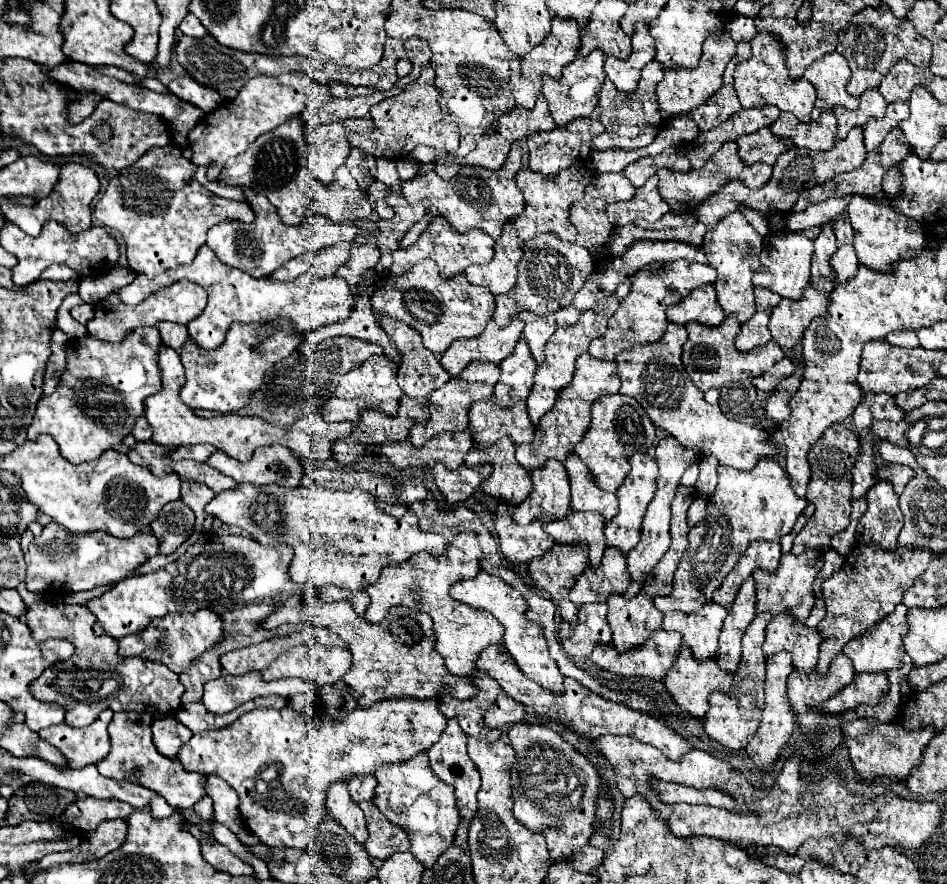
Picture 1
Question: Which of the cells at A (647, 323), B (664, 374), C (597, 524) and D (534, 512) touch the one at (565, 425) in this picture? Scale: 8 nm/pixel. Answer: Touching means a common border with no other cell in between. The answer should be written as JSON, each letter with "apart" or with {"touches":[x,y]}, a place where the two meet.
{"A":{"touches":[600,359]},"B":{"touches":[618,376]},"C":"apart","D":{"touches":[546,462]}}

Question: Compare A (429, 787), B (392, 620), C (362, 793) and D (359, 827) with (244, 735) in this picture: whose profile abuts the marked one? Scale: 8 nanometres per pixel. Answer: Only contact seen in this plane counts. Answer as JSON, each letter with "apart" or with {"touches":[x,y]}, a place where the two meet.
{"A":{"touches":[400,762]},"B":{"touches":[397,698]},"C":{"touches":[360,776]},"D":{"touches":[326,794]}}

